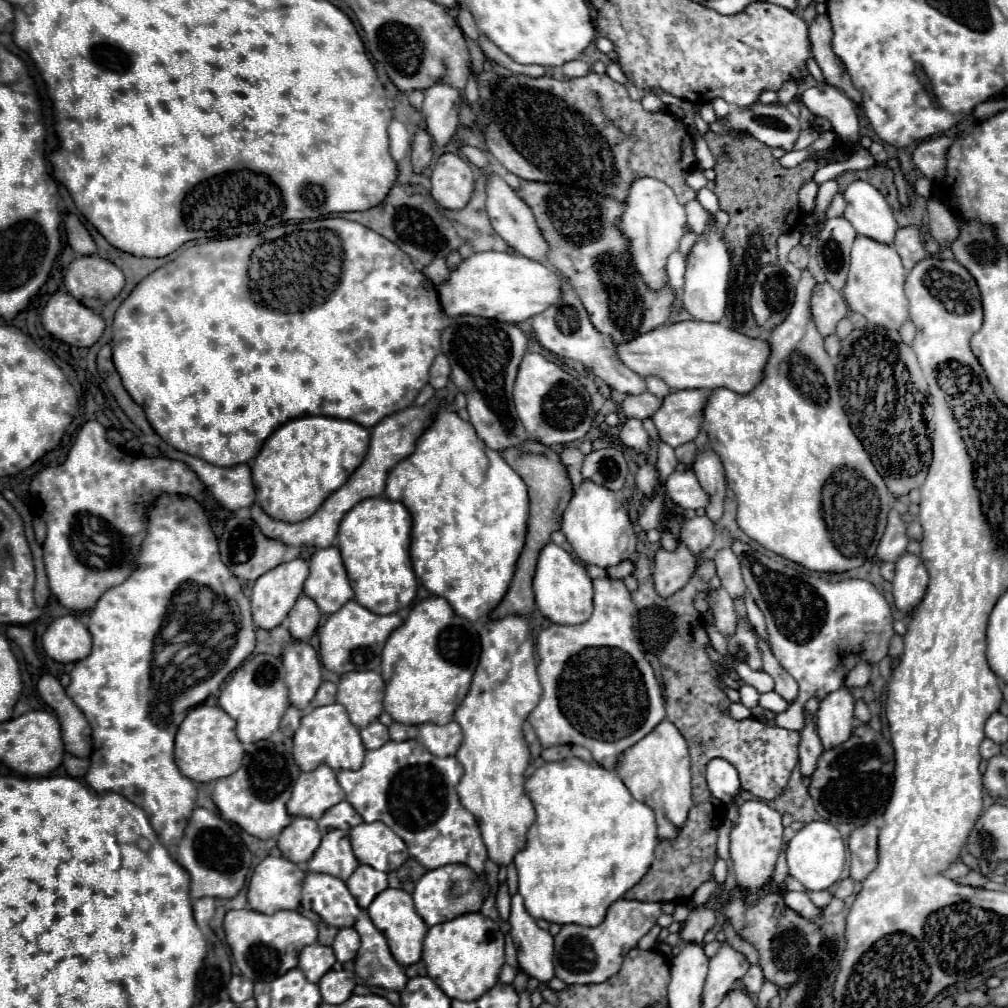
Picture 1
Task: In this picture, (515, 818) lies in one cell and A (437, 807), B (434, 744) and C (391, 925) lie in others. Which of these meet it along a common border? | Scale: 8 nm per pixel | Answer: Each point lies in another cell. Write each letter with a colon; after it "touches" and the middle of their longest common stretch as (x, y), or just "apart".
A: touches (467, 809)
B: touches (462, 734)
C: apart

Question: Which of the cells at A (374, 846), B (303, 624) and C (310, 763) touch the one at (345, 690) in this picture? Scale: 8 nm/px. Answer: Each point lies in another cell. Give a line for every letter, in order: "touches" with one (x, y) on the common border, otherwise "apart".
A: apart
B: apart
C: touches (348, 715)

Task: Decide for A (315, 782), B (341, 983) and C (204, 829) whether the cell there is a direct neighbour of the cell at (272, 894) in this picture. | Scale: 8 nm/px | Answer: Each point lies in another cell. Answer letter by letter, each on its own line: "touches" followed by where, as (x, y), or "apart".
A: apart
B: apart
C: touches (250, 872)

